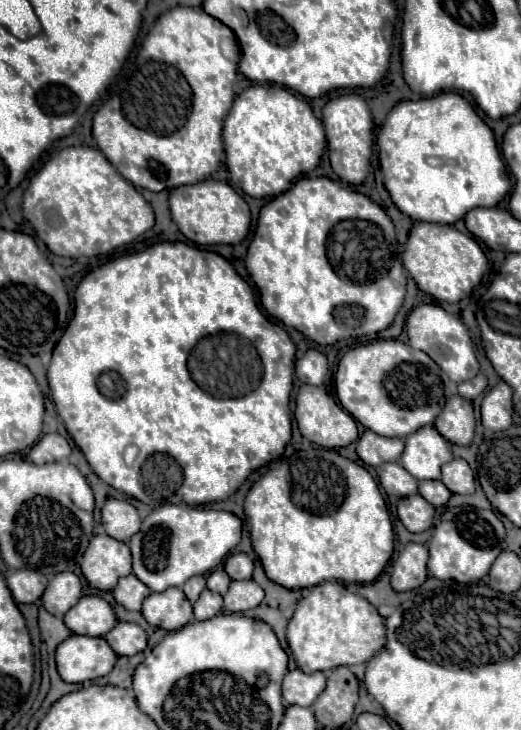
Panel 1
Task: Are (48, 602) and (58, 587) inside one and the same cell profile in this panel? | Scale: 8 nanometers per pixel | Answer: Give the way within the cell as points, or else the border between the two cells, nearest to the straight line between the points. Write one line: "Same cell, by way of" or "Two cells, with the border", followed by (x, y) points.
Same cell, by way of (51, 595)

